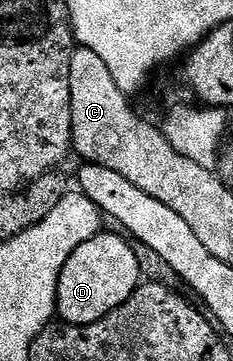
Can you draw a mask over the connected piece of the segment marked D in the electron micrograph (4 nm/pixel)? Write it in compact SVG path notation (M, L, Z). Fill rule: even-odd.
M109 230L93 236L88 242L76 246L72 258L64 262L64 270L58 275L58 307L56 316L63 324L91 324L104 314L112 314L116 306L128 302L128 298L143 279L134 244L125 235L113 236Z

